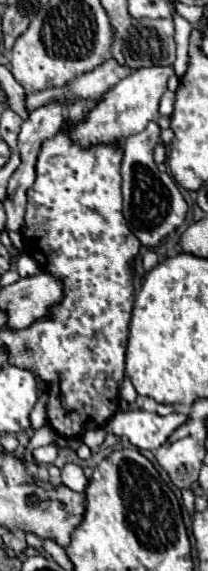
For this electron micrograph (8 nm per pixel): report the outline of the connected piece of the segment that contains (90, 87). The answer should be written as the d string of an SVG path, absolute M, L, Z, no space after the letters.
M113 56L103 62L101 66L97 66L95 70L75 78L71 84L61 86L61 88L51 88L51 90L43 90L43 92L33 92L27 96L27 110L33 110L35 106L41 106L43 102L51 102L51 98L59 98L65 100L67 104L73 98L97 98L99 94L103 94L105 90L113 88L119 80L123 80L125 76L129 76L133 72L131 66L127 64L119 64Z

